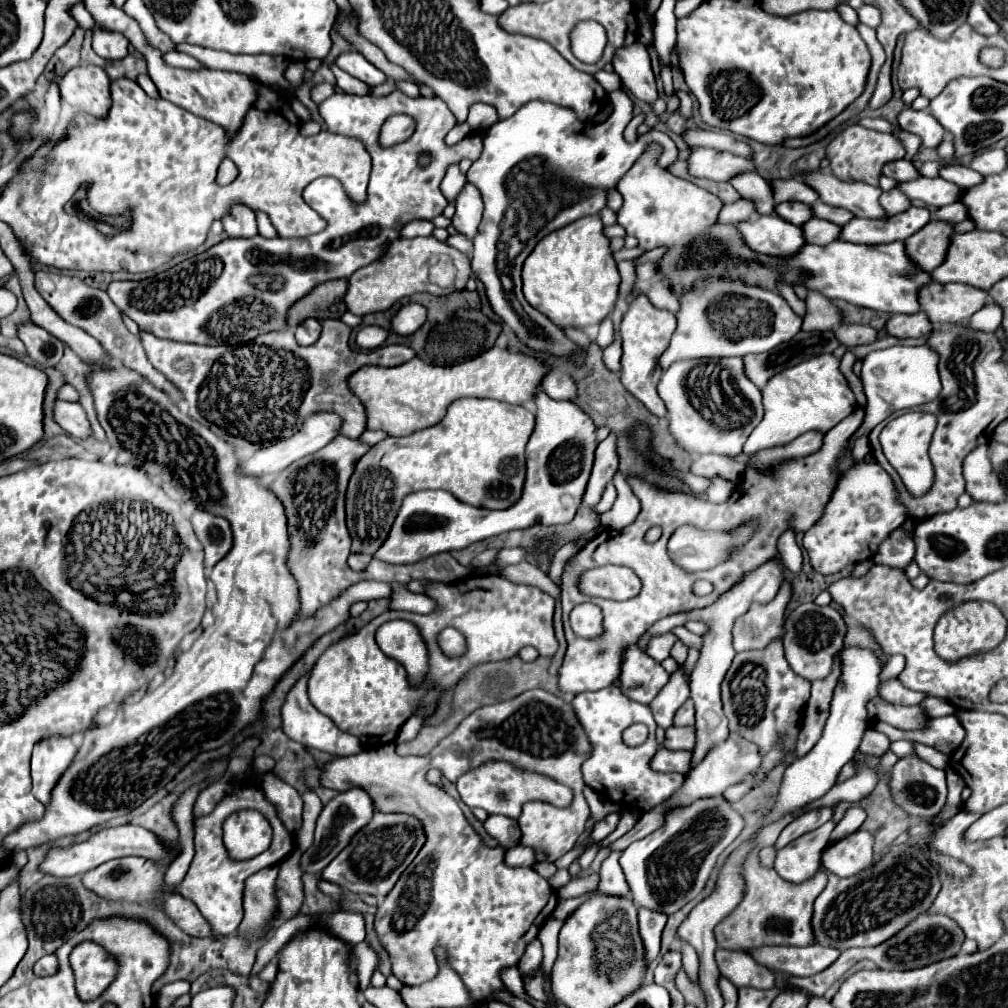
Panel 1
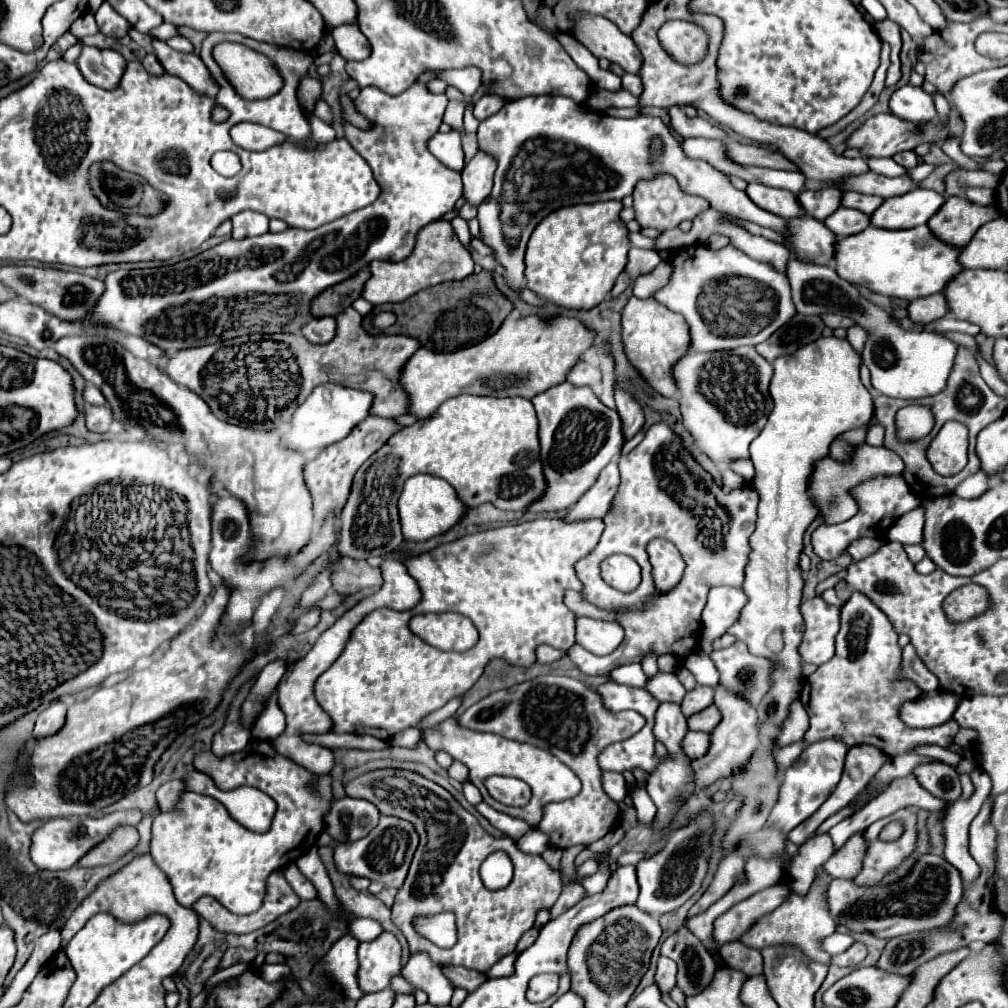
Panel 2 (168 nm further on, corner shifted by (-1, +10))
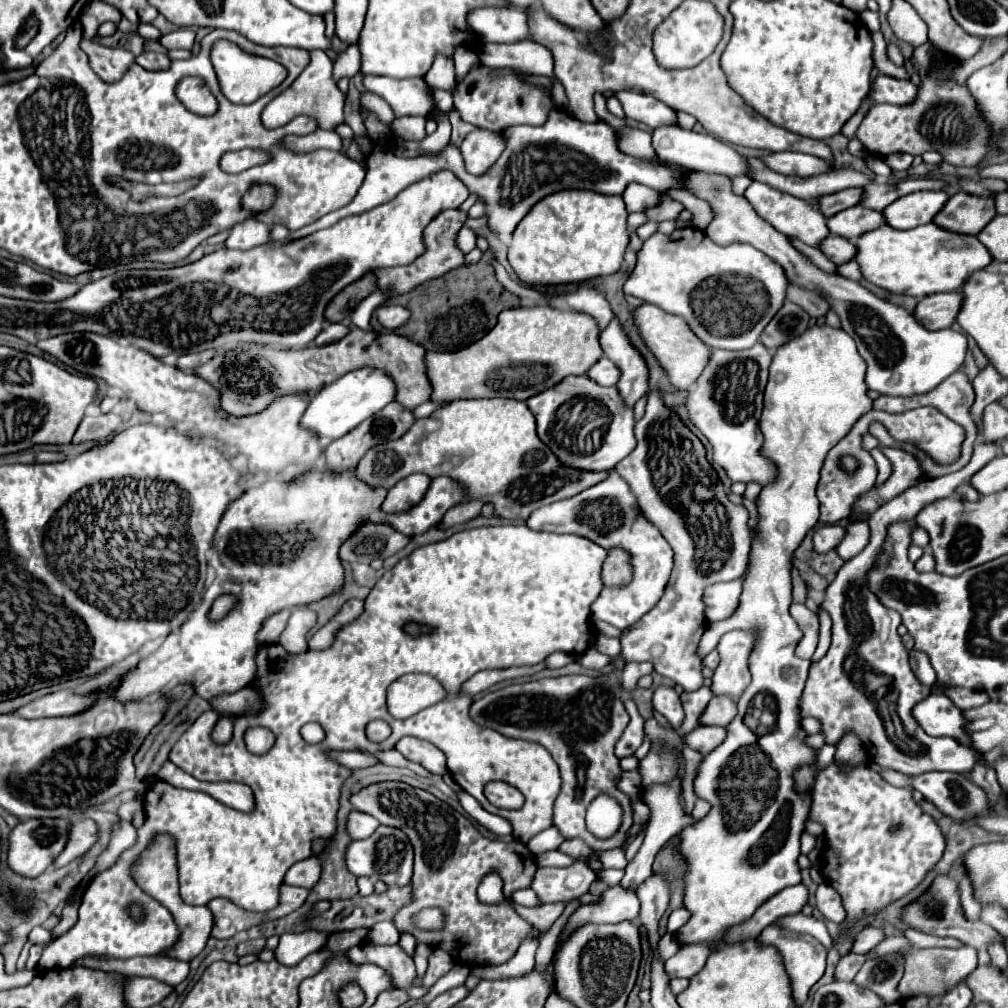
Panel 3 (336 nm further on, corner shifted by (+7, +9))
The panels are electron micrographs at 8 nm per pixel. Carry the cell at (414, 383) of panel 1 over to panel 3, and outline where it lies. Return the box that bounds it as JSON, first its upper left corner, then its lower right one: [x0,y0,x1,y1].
[427,306,601,400]

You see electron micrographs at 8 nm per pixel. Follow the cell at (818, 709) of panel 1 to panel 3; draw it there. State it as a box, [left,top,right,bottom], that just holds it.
[801,440,999,774]

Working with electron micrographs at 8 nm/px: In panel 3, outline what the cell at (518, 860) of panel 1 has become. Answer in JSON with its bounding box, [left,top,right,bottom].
[527,826,565,856]

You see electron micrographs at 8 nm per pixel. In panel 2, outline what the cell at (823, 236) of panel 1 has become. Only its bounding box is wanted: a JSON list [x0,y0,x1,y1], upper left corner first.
[825,207,869,239]

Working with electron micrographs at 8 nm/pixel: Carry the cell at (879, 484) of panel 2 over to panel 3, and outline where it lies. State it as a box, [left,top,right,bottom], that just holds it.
[813,524,845,552]

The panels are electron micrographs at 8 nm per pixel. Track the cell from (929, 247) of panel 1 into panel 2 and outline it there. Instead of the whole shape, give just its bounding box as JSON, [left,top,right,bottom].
[929,197,999,247]

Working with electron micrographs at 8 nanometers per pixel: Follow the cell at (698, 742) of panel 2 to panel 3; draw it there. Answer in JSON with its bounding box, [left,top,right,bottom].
[687,726,727,754]

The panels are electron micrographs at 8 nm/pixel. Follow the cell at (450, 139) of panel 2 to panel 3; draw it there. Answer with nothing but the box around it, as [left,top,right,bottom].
[391,116,425,140]

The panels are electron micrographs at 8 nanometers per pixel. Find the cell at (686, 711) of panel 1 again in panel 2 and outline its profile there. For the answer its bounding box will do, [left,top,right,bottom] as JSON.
[681,685,715,717]

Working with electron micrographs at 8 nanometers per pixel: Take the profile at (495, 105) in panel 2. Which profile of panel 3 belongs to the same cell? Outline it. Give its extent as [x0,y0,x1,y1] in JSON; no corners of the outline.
[425,54,455,90]

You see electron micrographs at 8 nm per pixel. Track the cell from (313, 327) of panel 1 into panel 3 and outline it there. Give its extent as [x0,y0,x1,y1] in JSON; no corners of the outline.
[315,322,351,346]

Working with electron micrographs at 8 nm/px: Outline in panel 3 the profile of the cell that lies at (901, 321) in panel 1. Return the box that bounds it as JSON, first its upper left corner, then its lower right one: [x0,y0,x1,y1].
[915,290,963,330]

